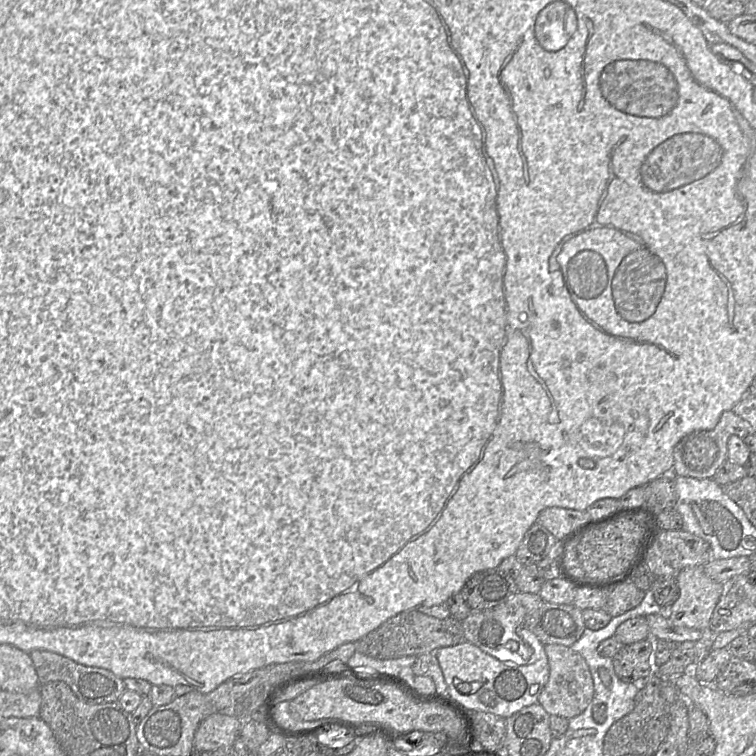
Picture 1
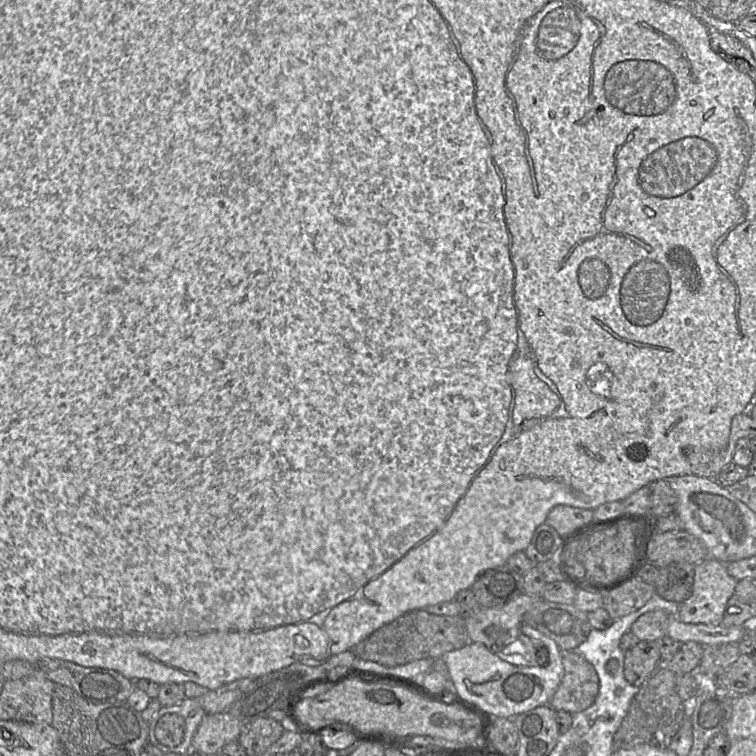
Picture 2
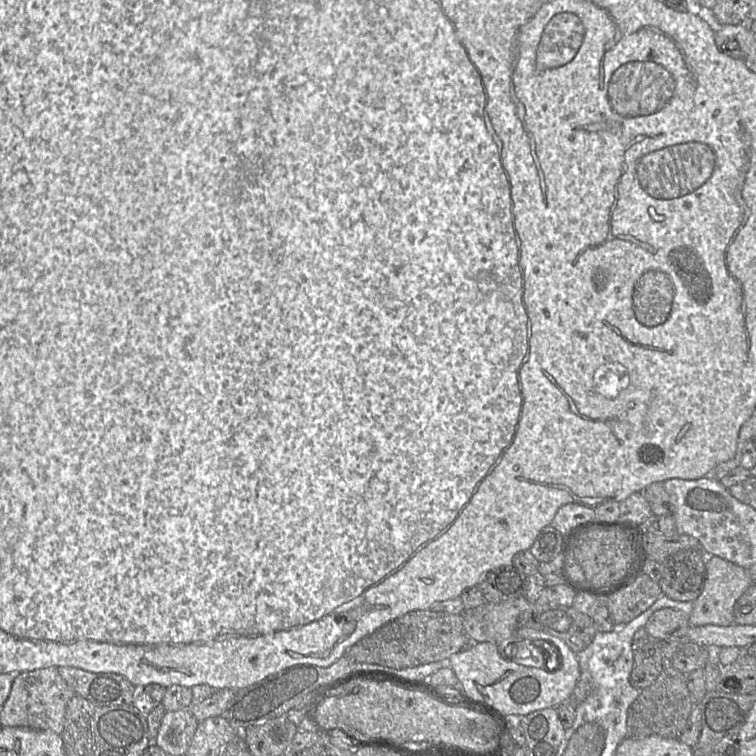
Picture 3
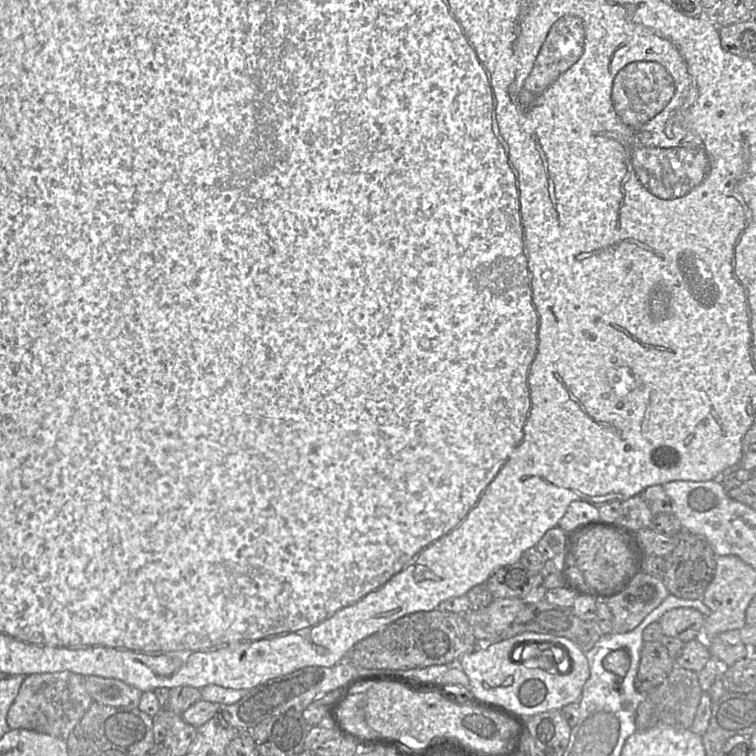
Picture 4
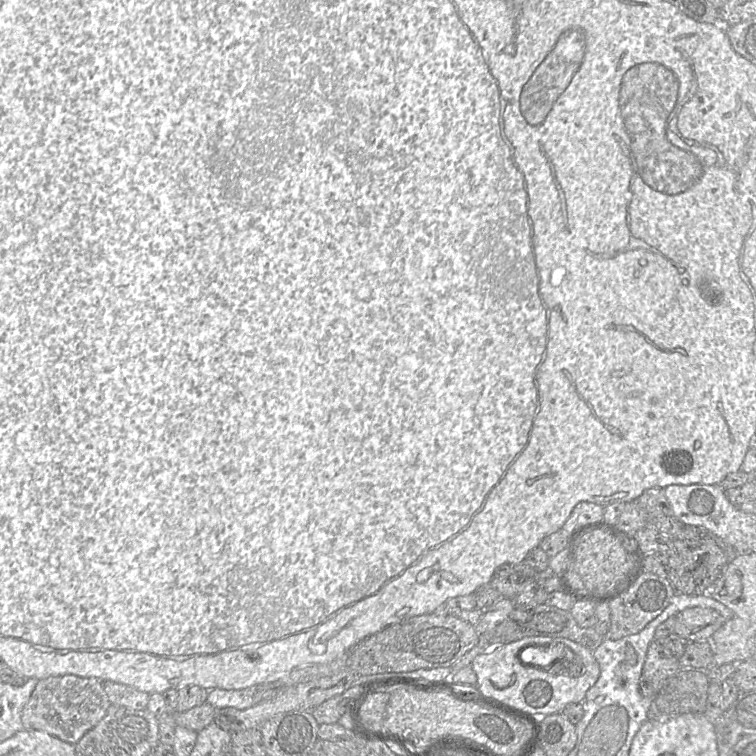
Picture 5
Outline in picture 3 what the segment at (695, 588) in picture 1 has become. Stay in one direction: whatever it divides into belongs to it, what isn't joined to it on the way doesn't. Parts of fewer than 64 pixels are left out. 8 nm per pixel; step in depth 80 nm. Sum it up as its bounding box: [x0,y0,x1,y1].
[688,555,754,625]

